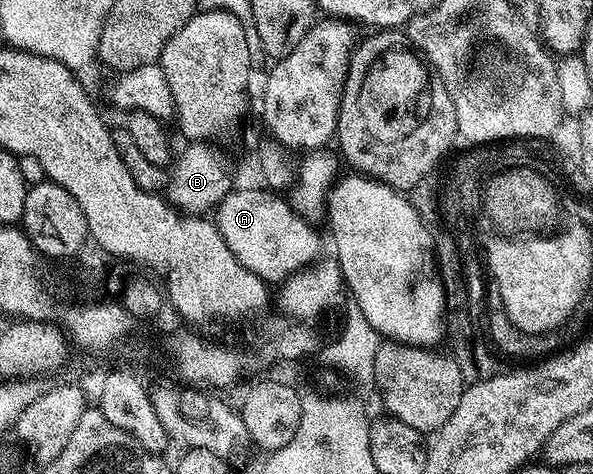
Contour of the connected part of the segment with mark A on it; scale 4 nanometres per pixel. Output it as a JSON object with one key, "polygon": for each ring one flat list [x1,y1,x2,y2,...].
{"polygon":[[233,188,216,206,214,224,242,267,254,271,266,283,280,283,321,256,320,237,309,222,292,212,291,204,280,198,283,196,260,189]]}

